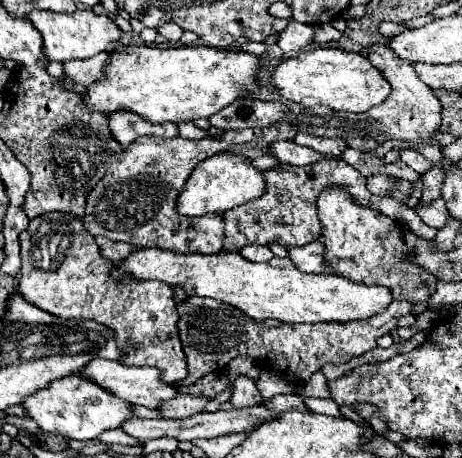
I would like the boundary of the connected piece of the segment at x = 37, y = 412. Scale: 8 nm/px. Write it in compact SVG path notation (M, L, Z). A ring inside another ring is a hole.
M68 375L62 379L56 379L48 387L28 395L20 403L30 419L38 423L38 427L48 435L62 435L66 439L78 439L88 441L96 439L102 431L120 427L130 413L130 403L124 403L122 399L116 399L114 395L108 395L102 387L96 387L96 383L88 379L80 379L78 375Z

